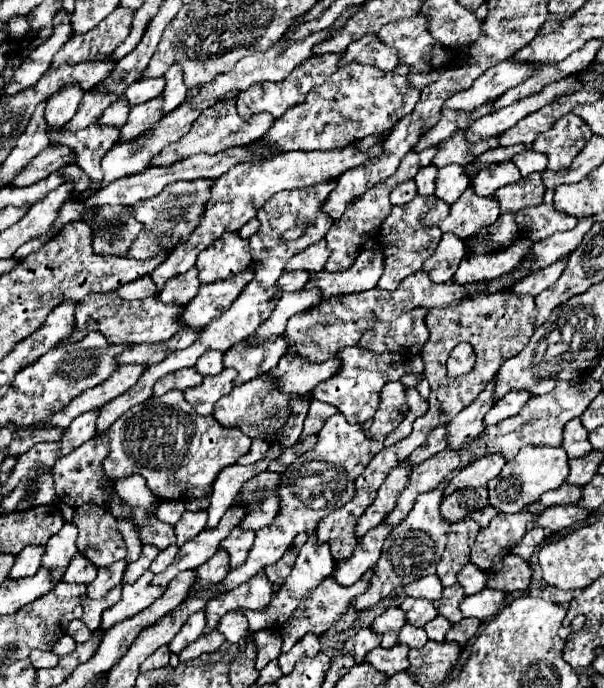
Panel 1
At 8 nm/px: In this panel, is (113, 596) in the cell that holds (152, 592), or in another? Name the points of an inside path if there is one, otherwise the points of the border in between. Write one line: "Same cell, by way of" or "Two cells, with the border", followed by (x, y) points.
Two cells, with the border (101, 629), (103, 613), (120, 600), (123, 585)

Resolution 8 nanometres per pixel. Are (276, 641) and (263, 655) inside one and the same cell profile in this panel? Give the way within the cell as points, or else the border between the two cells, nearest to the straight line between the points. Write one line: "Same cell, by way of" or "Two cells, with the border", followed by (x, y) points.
Same cell, by way of (267, 649)

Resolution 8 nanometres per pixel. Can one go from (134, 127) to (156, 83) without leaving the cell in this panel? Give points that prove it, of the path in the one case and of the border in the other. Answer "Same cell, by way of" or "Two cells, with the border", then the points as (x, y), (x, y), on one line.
Two cells, with the border (131, 109), (134, 108), (134, 106), (137, 106), (138, 104), (142, 104), (142, 102), (147, 102), (148, 100), (161, 96)

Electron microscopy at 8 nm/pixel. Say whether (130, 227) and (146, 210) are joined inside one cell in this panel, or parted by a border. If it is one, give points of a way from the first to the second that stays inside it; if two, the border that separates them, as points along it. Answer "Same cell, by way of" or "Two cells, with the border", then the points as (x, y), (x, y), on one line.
Two cells, with the border (125, 256), (130, 251), (130, 248), (133, 247), (137, 237), (146, 229), (146, 224), (142, 224), (142, 221), (139, 221), (134, 216), (129, 207)

